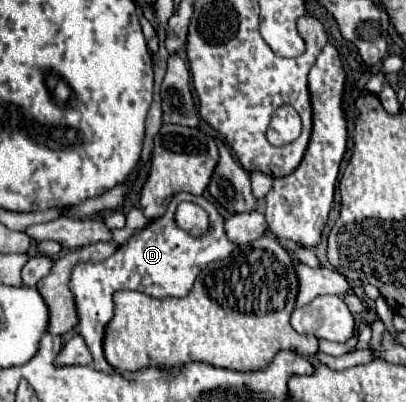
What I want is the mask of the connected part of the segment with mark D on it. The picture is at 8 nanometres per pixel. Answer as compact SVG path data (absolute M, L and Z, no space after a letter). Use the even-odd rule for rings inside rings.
M180 192L172 198L166 212L146 224L140 230L134 230L134 234L118 246L118 250L106 258L104 262L78 262L70 276L70 292L74 296L76 314L78 314L78 332L86 340L88 350L92 352L92 366L102 372L114 372L114 368L106 362L102 352L102 338L104 338L104 326L114 316L114 292L116 290L145 290L145 293L154 298L168 298L168 296L186 296L196 280L196 276L214 260L226 258L234 250L234 244L226 238L224 232L224 216L216 210L212 202L208 202L204 196L192 196L186 192ZM180 202L194 202L208 210L212 230L202 238L192 238L188 232L180 230L174 224L174 210Z

